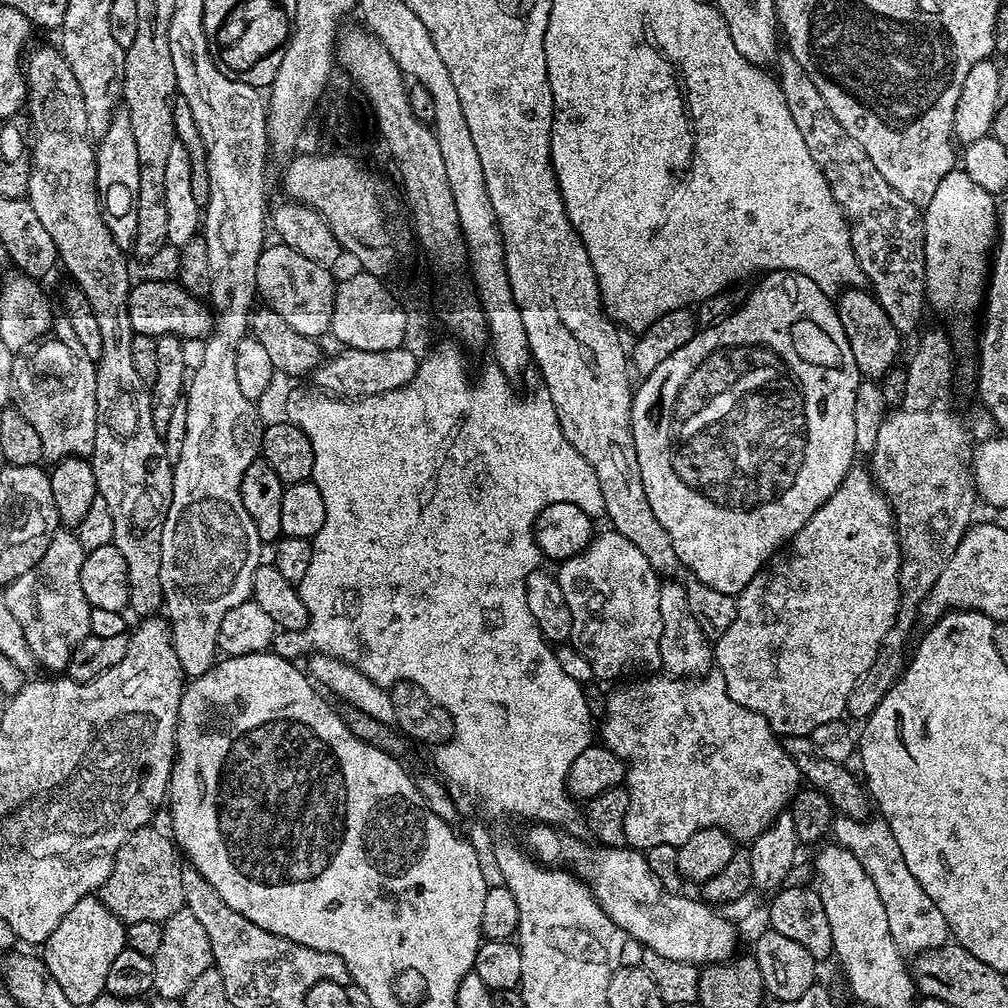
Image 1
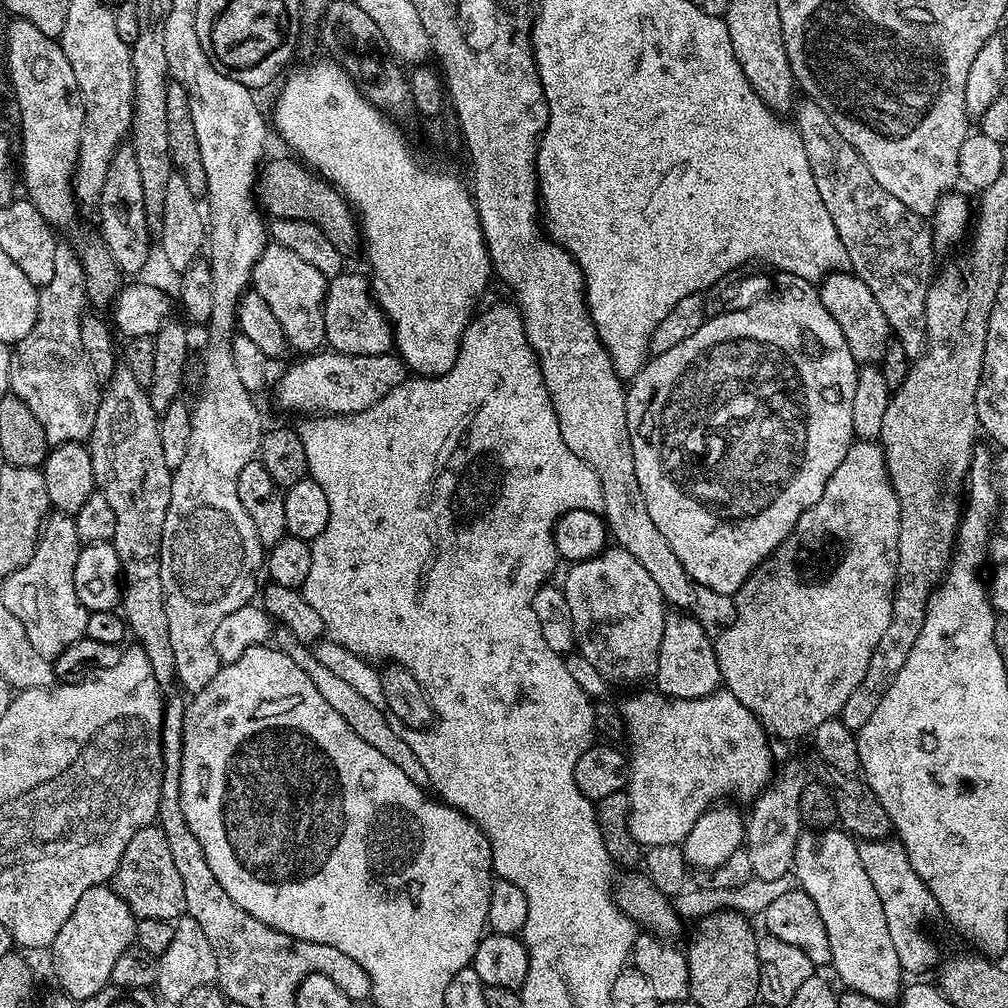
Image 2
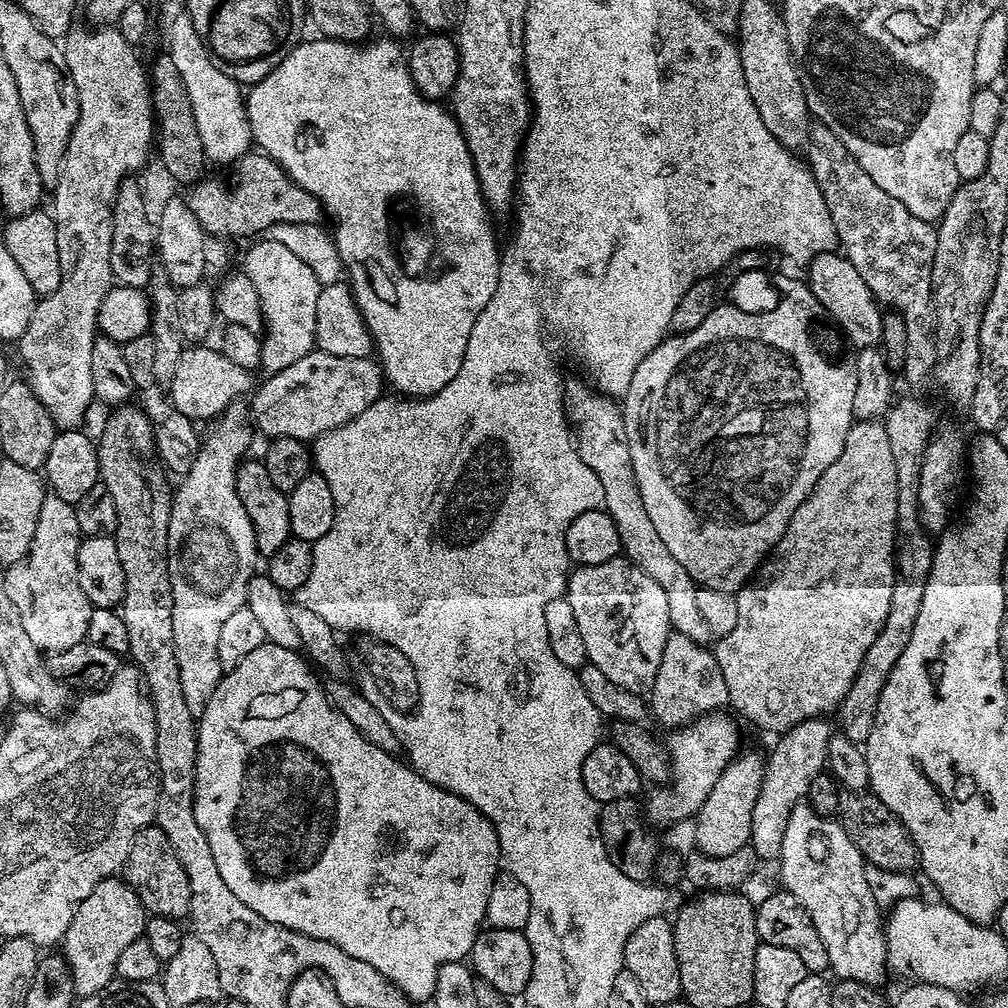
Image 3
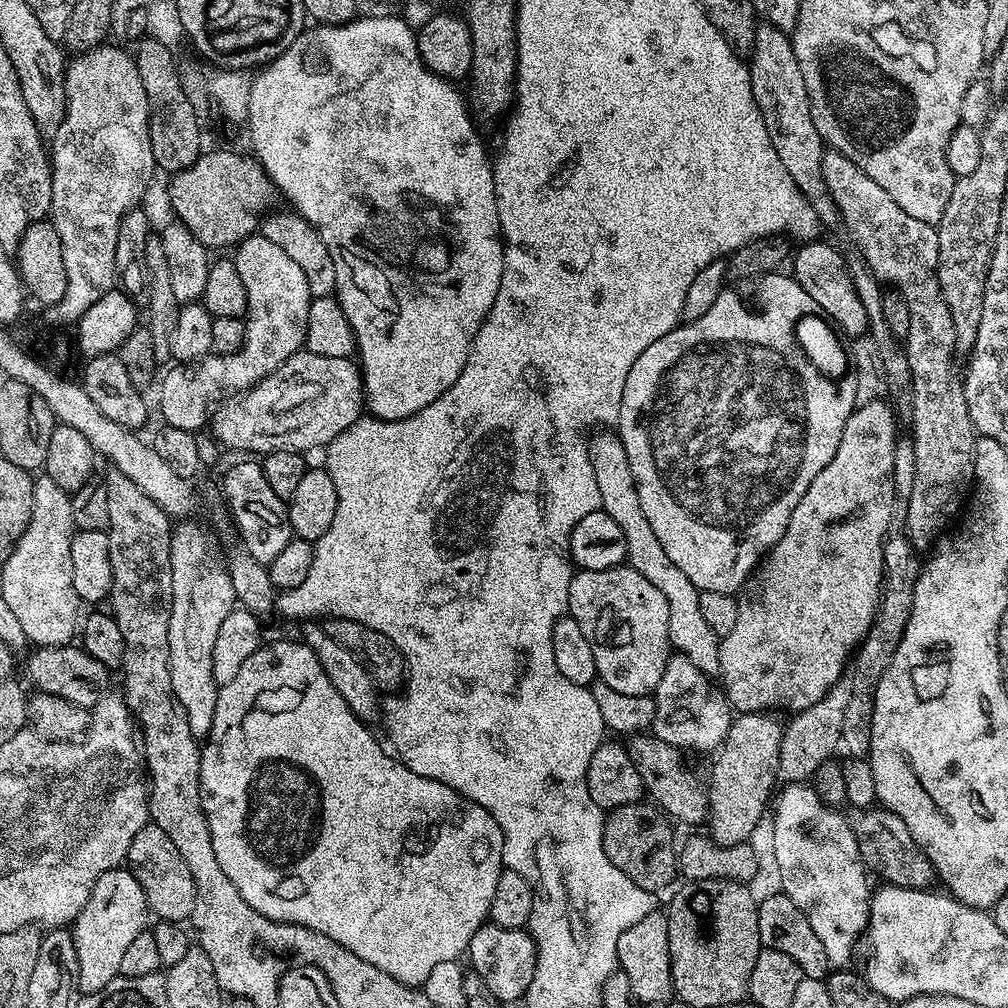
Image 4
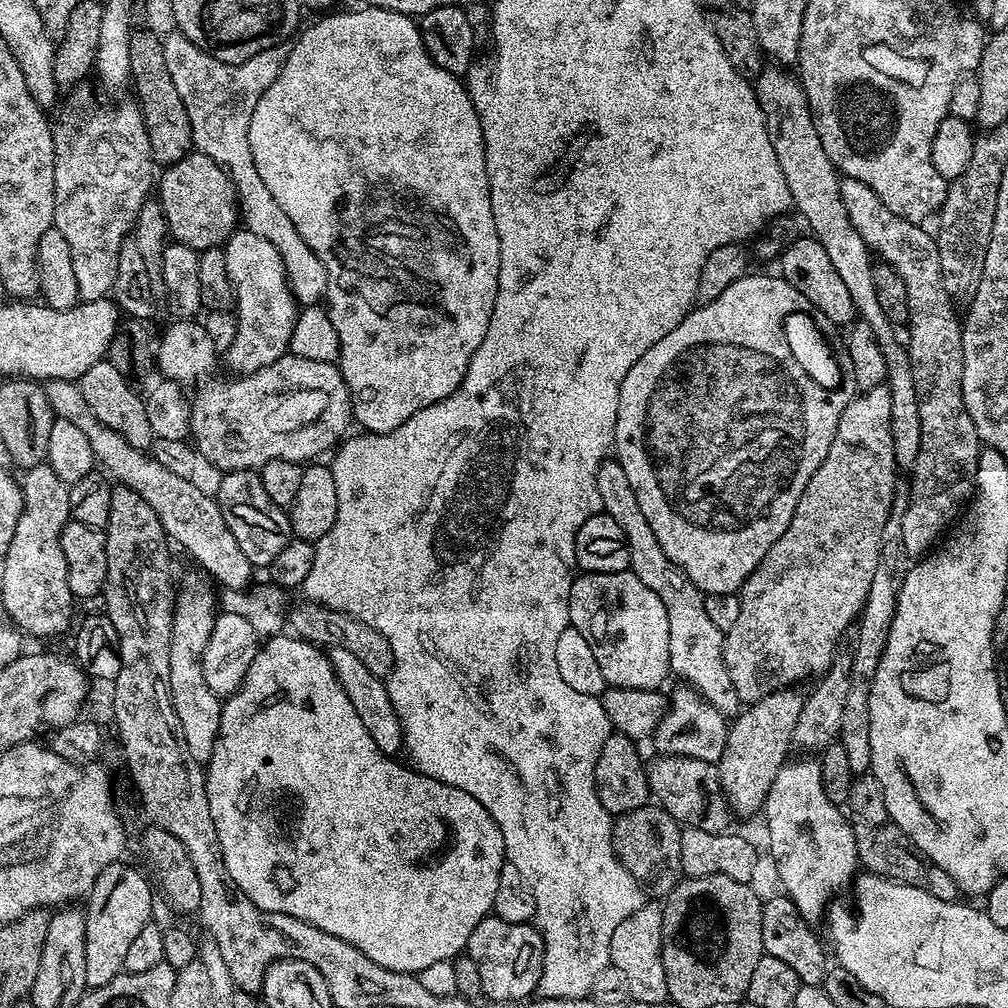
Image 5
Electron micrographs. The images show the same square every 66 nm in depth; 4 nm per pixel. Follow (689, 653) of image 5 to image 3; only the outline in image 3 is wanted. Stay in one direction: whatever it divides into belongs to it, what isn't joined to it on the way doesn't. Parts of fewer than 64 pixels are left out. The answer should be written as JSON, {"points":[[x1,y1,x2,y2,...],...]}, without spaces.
{"points":[[572,380,569,384,567,381,562,392,564,411,572,429,576,455,579,460,586,462,586,466,590,466,590,470,594,470,594,474,598,474,598,482,602,482,603,511,608,512,610,518,614,518,614,526,618,526,623,555,634,566,650,574,650,578,654,578,654,582,658,582,658,586,662,586,662,591,666,593,664,602,670,609,672,631,707,645,713,635,702,614,698,614,696,580,690,578,690,574,686,574,686,566,682,566,682,562,678,562,678,558,674,558,674,554,666,550,654,522,650,522,650,514,646,514,646,506,642,506,642,494,638,490,634,466,630,462,630,442,626,438,626,422,621,405,613,397,589,388,580,380]]}

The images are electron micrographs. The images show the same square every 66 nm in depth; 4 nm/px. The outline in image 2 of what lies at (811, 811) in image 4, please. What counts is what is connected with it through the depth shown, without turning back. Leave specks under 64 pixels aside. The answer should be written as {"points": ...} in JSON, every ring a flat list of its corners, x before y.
{"points":[[835,827,804,830,801,831,796,842,792,866,800,891,810,894,810,898,814,900,814,906,818,906,818,914,821,915,822,922,826,925,832,955,831,971,836,971,837,978,844,983,843,987,847,991,878,998,878,1002,888,1006,891,1005,891,1000,892,1003,899,1001,906,976,901,971,898,953,894,950,893,939,890,938,890,929,886,924,886,914,883,913,878,891,874,890,874,884,870,882,870,877,862,866,857,845,857,841,847,832,837,830]]}

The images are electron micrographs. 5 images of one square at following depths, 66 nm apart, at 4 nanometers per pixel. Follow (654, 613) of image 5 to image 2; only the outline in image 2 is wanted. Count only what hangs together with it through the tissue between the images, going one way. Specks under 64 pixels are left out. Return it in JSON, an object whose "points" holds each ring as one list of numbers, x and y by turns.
{"points":[[609,546,589,560,577,560,564,576,564,597,574,622,576,648,605,680,620,684,651,681,658,670,658,650,666,605,664,595,654,586,640,563,626,550]]}

